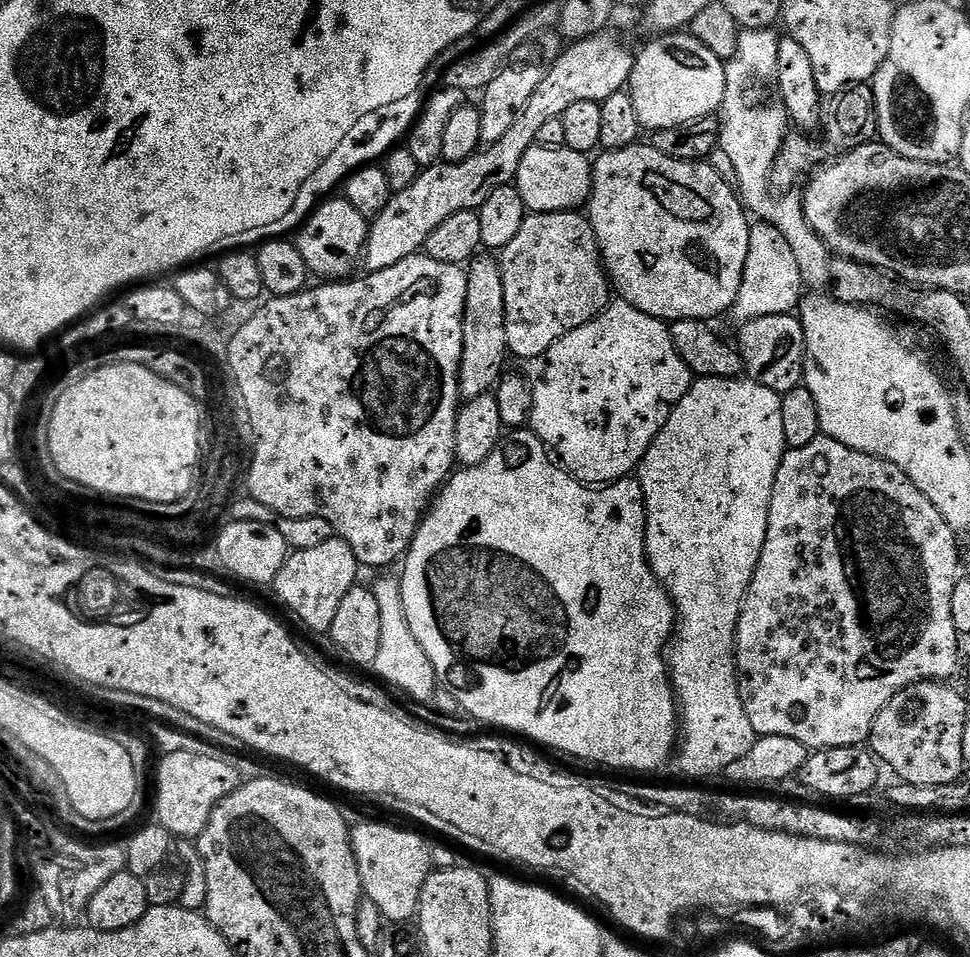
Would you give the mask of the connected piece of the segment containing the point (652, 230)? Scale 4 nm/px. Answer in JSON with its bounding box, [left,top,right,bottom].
[586,144,750,281]

